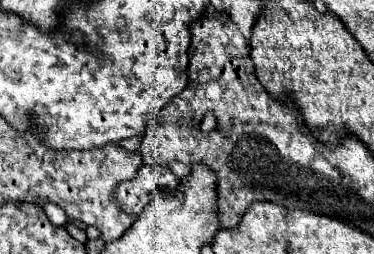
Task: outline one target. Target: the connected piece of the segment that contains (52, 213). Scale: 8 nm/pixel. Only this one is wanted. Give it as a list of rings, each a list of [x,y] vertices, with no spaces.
[[[45,204],[43,208],[45,208],[47,218],[49,218],[49,220],[51,220],[55,226],[65,228],[65,226],[69,224],[69,216],[65,214],[65,210],[63,210],[63,208],[57,208],[57,206],[53,206],[53,204]]]

